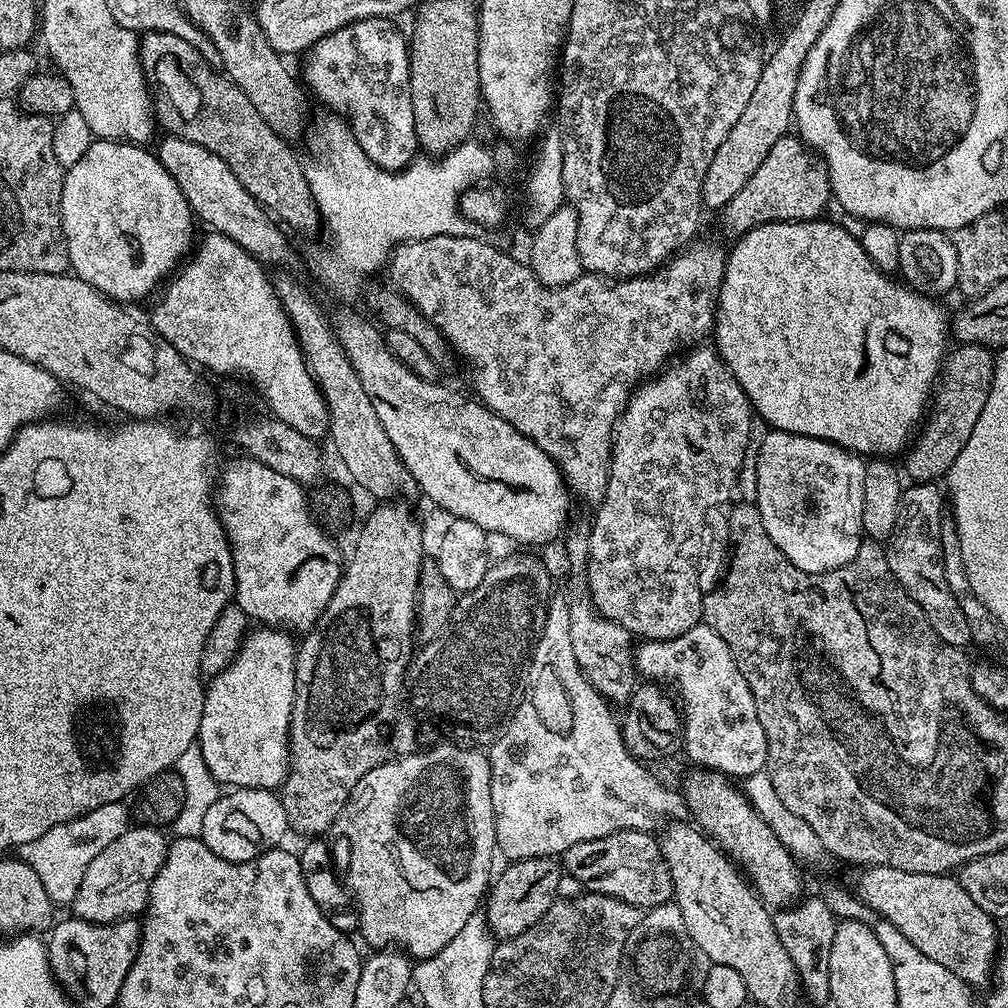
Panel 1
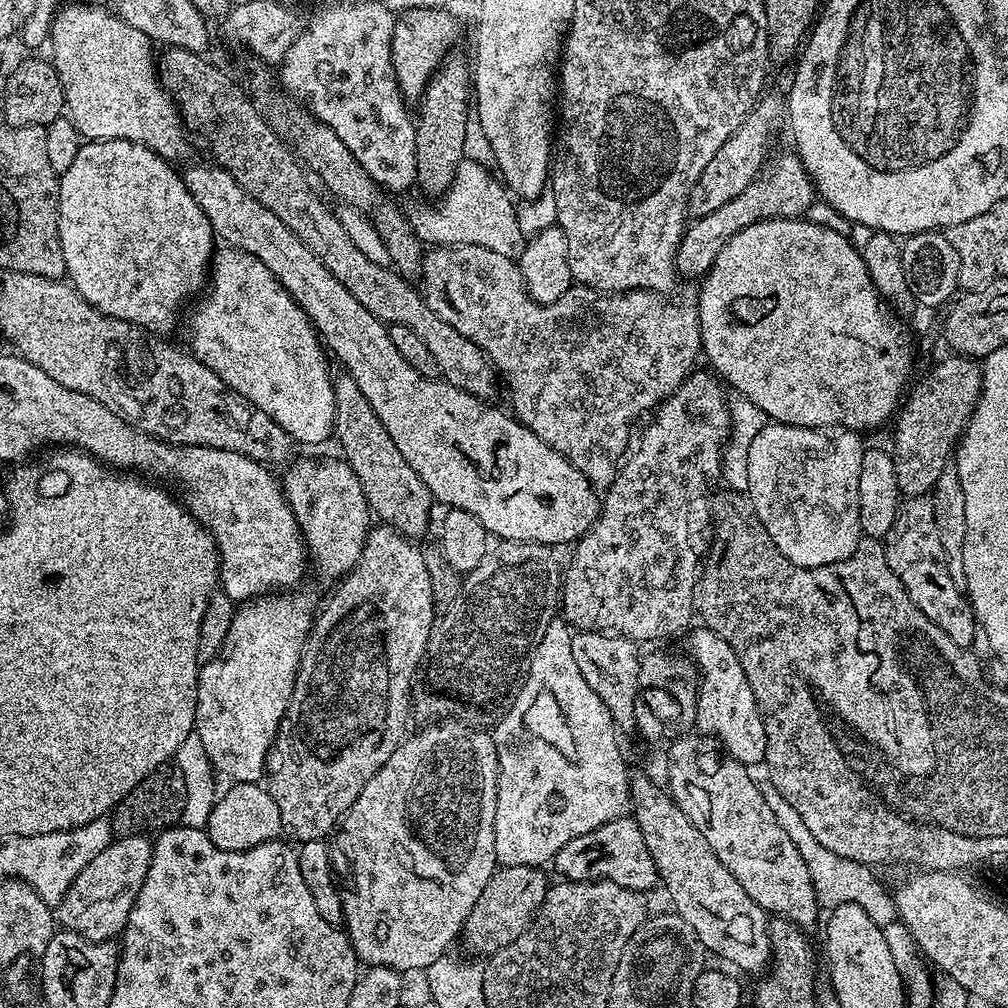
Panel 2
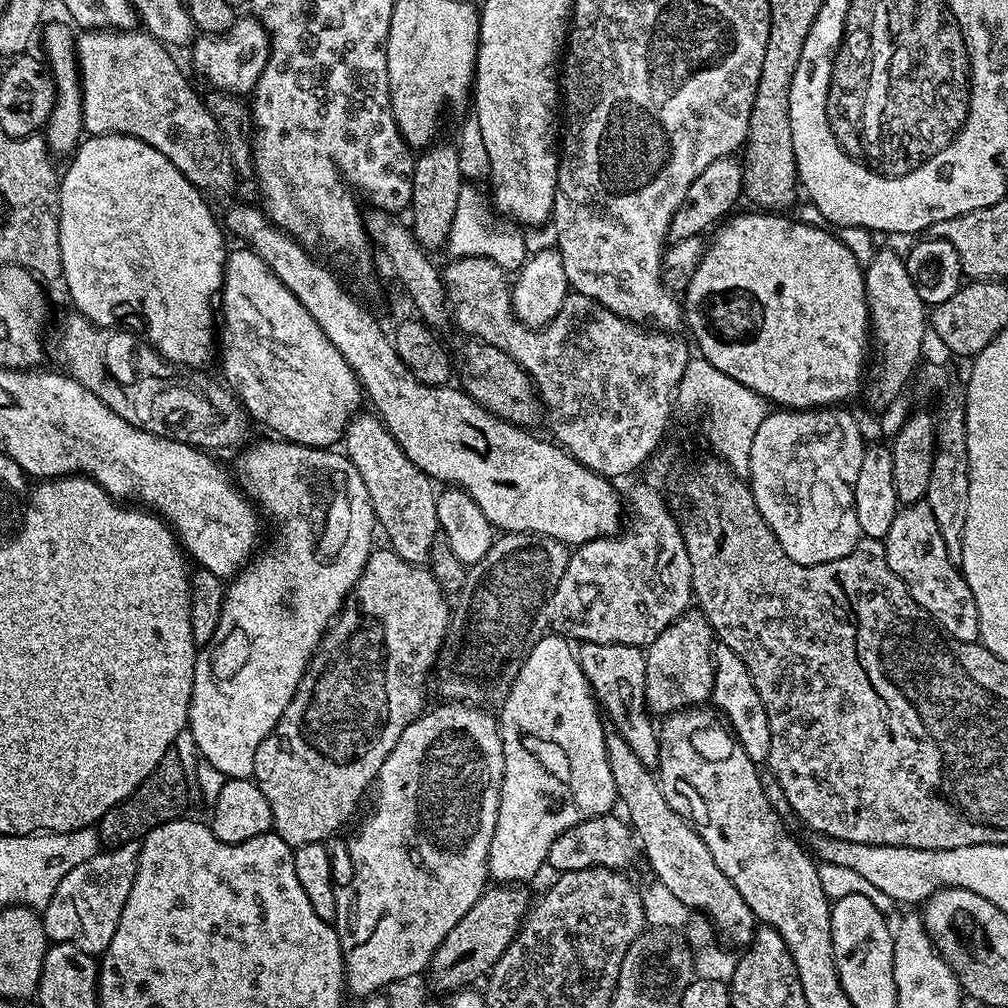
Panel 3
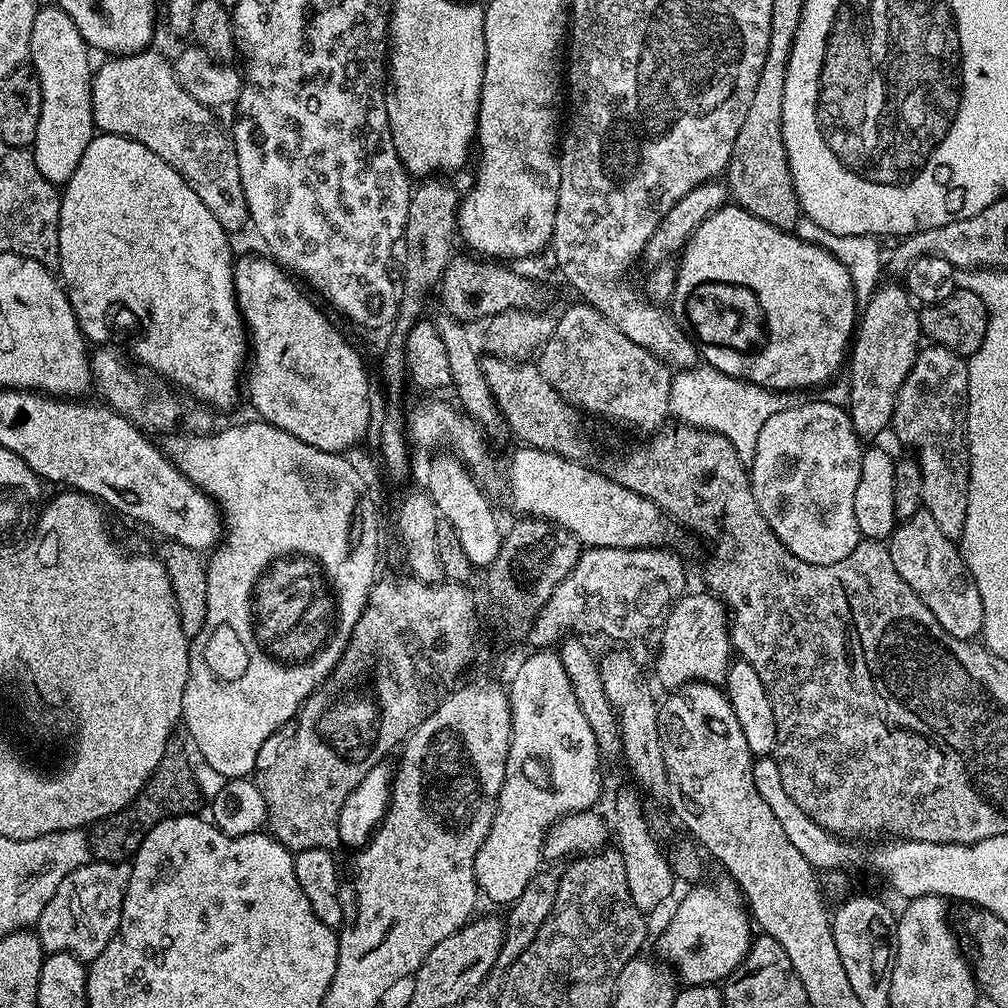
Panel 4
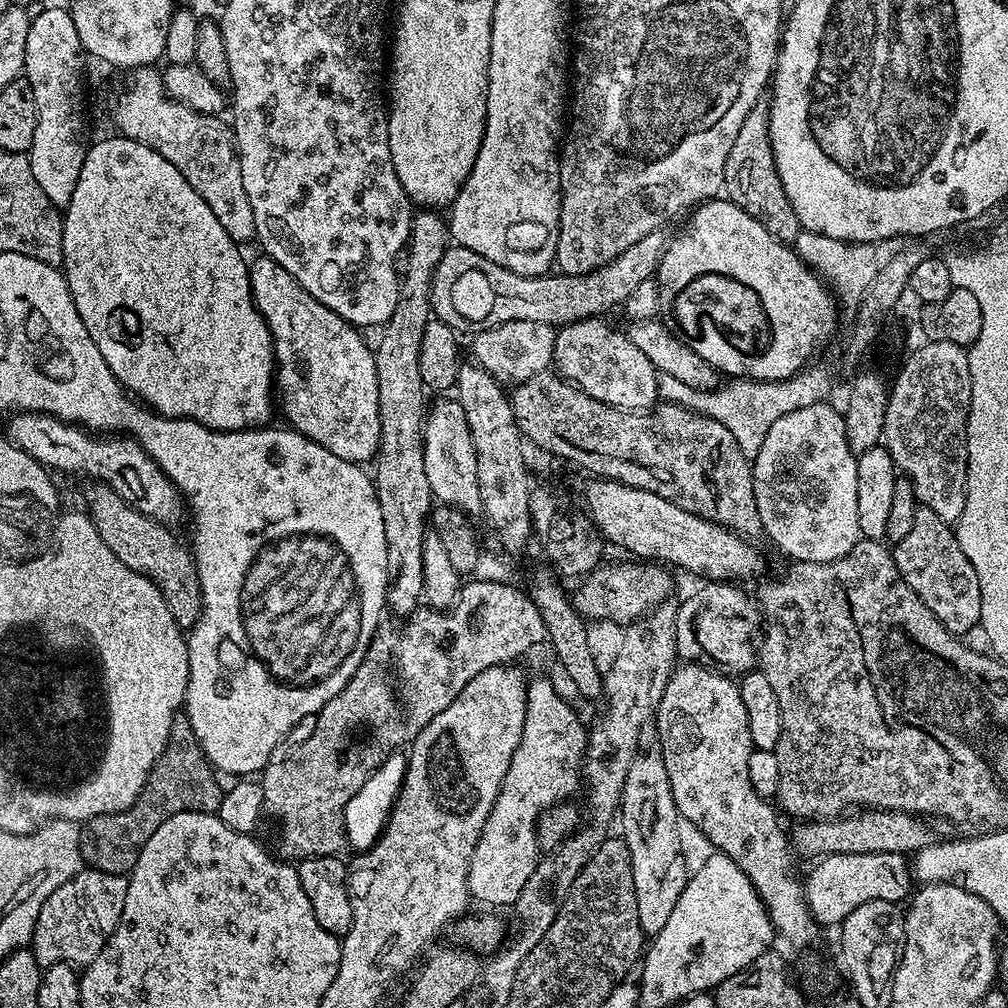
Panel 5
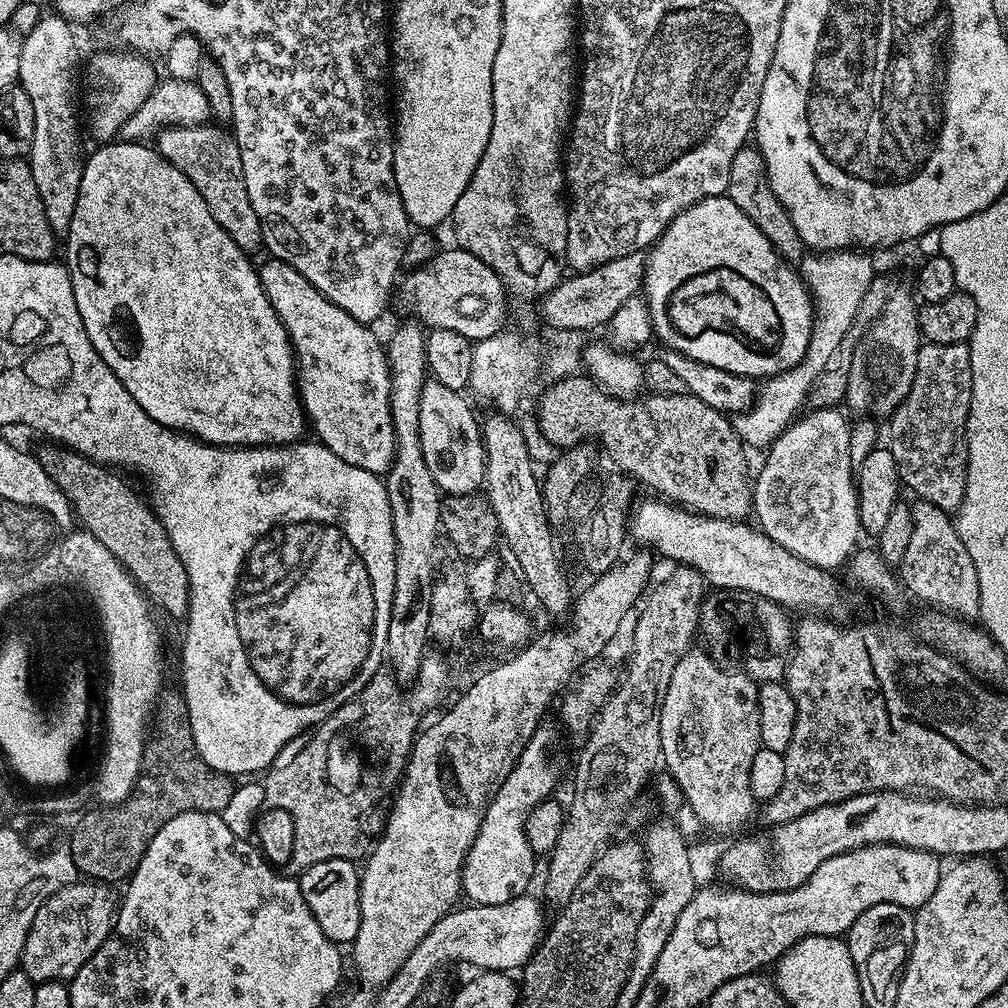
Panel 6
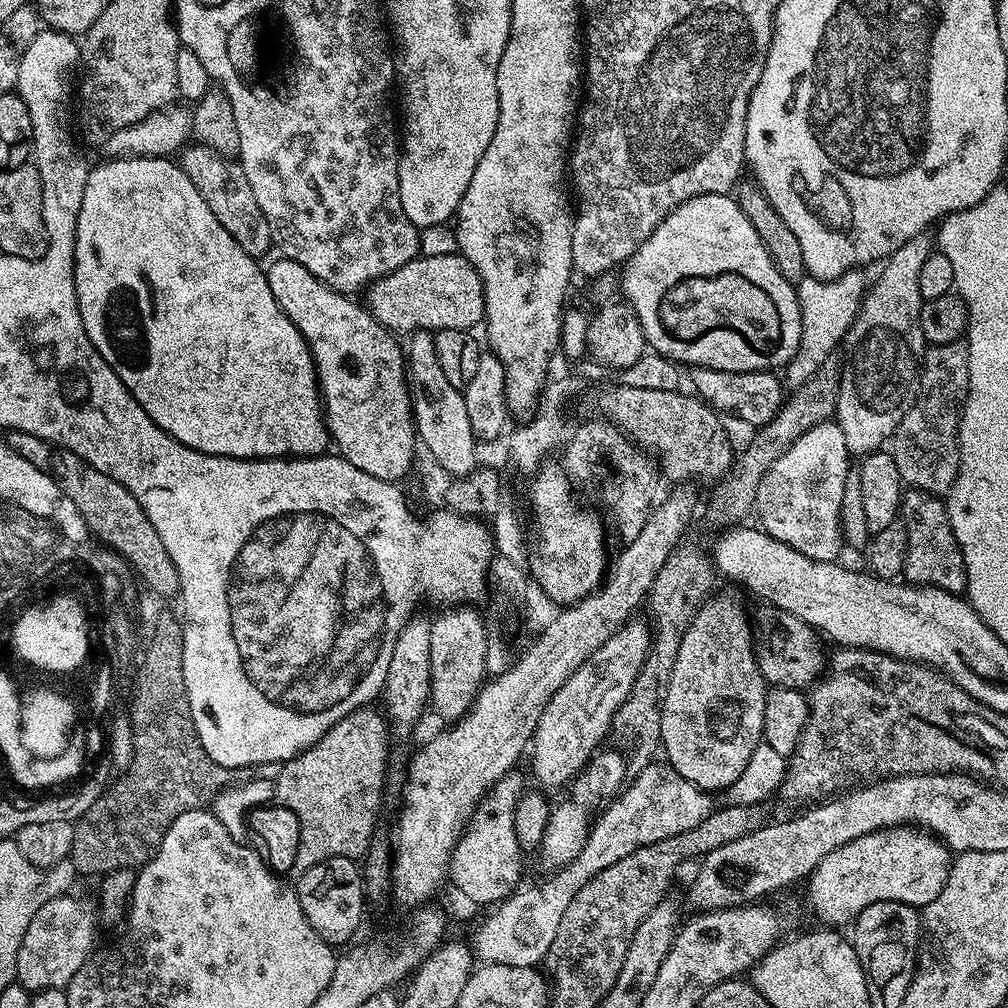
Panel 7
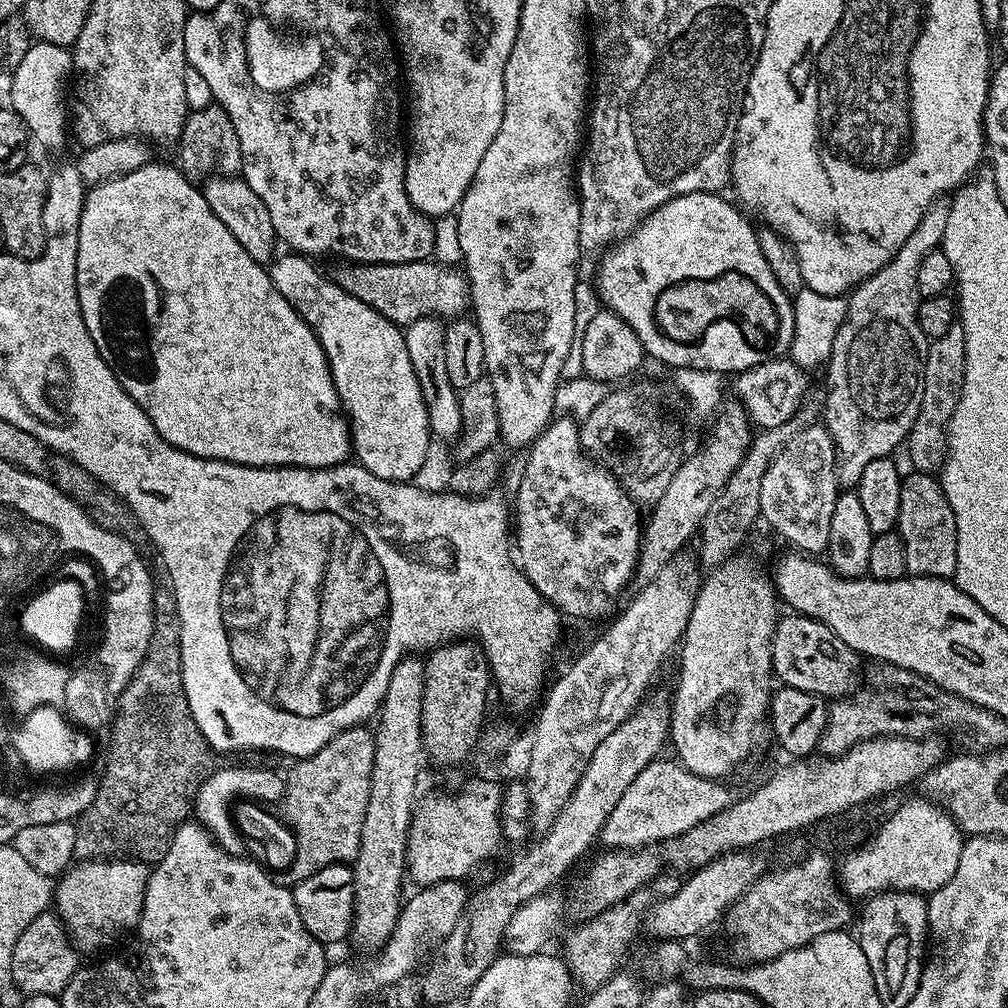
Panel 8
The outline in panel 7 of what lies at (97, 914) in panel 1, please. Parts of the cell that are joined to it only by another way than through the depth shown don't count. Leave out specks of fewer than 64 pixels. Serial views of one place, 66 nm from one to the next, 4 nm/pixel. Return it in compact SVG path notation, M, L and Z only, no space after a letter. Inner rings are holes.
M65 894L50 898L50 902L46 902L46 906L41 906L38 914L34 914L30 926L26 926L26 934L22 934L22 946L18 946L15 983L21 984L30 993L35 994L51 988L67 989L74 974L82 970L82 966L97 947L96 916L88 912L87 906L78 897L72 895Z

